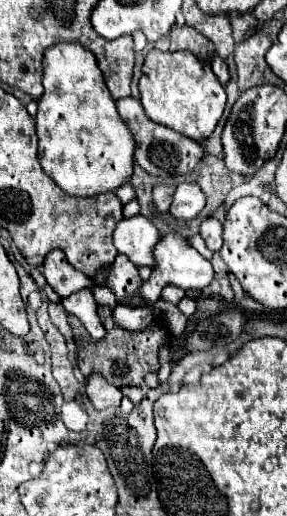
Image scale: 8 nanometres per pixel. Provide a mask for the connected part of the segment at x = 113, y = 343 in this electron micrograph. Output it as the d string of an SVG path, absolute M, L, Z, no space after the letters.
M98 307L98 315L100 321L106 329L106 337L96 341L90 339L90 333L86 331L86 327L82 327L80 319L74 315L68 315L68 323L74 331L74 341L78 345L78 365L80 371L86 375L90 375L92 371L100 373L108 383L116 385L116 387L124 387L124 385L142 385L146 373L150 371L158 371L158 349L160 345L166 343L168 339L168 329L166 325L158 321L154 321L152 327L148 327L144 333L128 333L124 329L120 329L114 319L112 319L112 309L110 307Z

